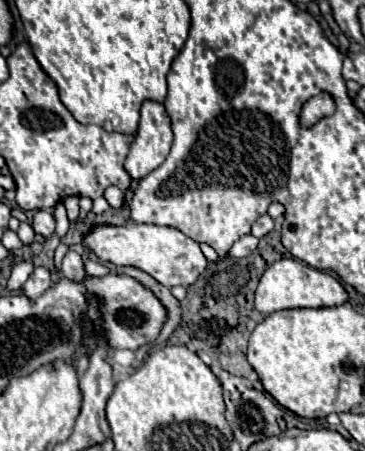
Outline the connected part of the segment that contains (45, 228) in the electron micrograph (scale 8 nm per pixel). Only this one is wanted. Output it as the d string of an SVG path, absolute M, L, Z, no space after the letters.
M36 210L34 220L32 220L32 228L34 228L36 234L42 234L42 236L50 238L52 232L54 232L54 226L56 226L56 224L54 224L54 216L52 216L50 212L46 212L46 210Z

